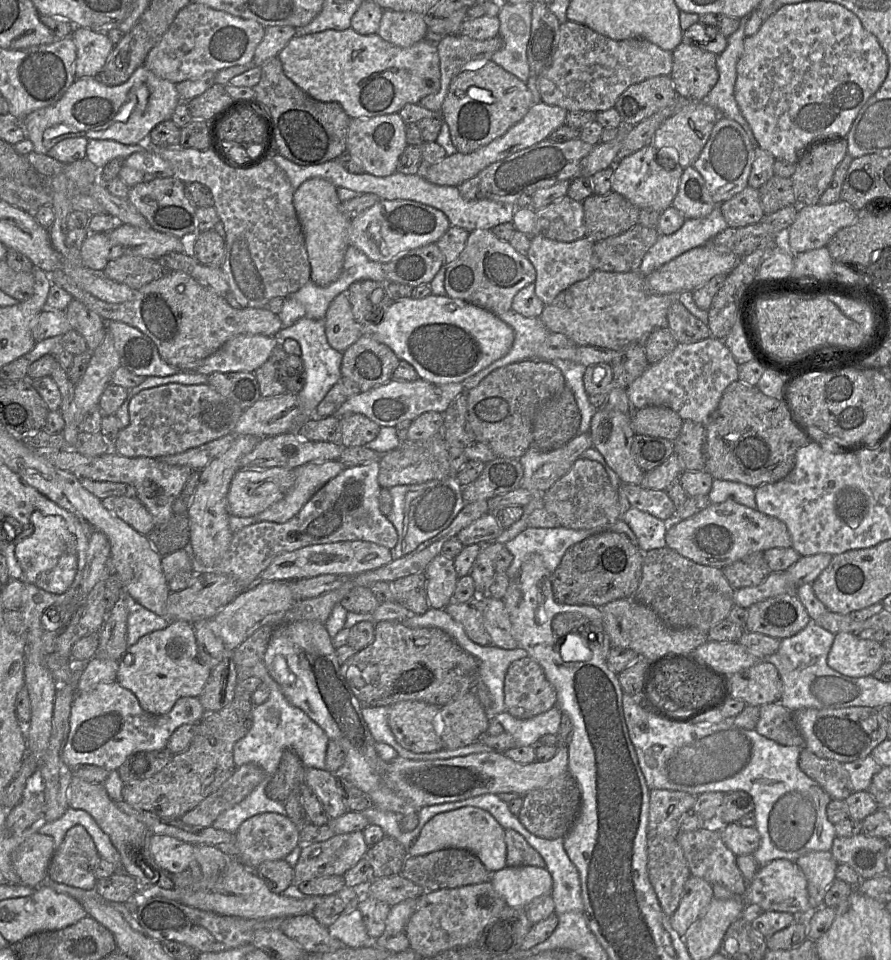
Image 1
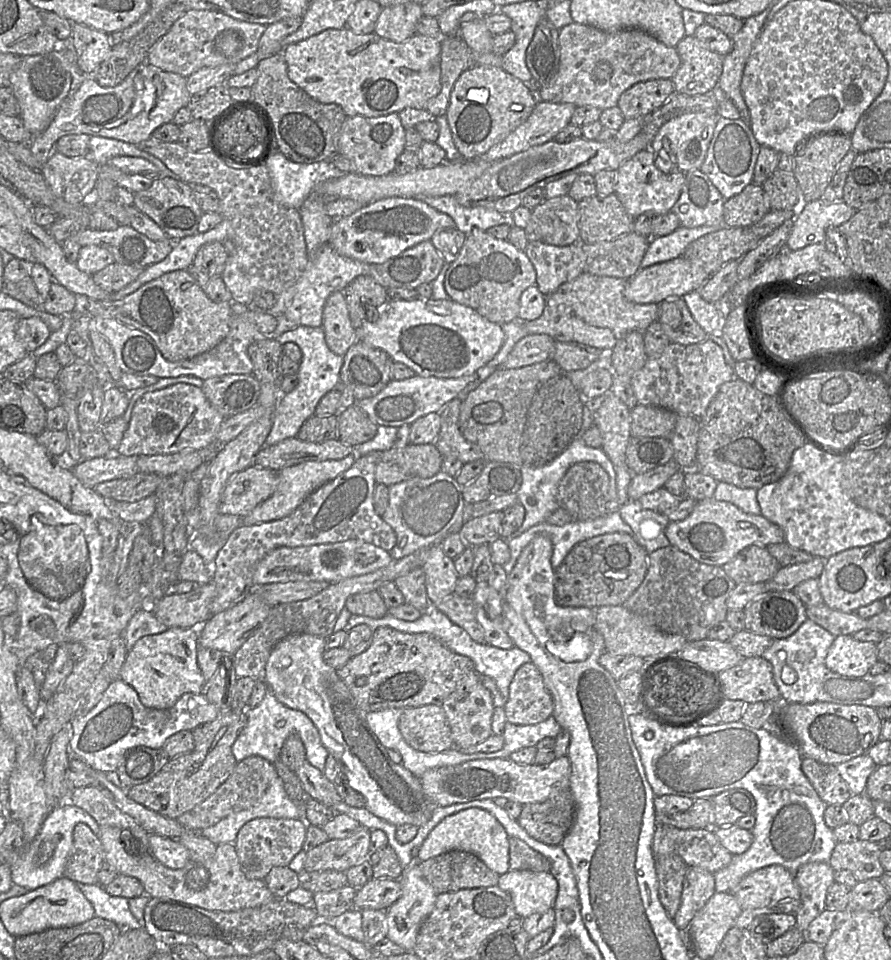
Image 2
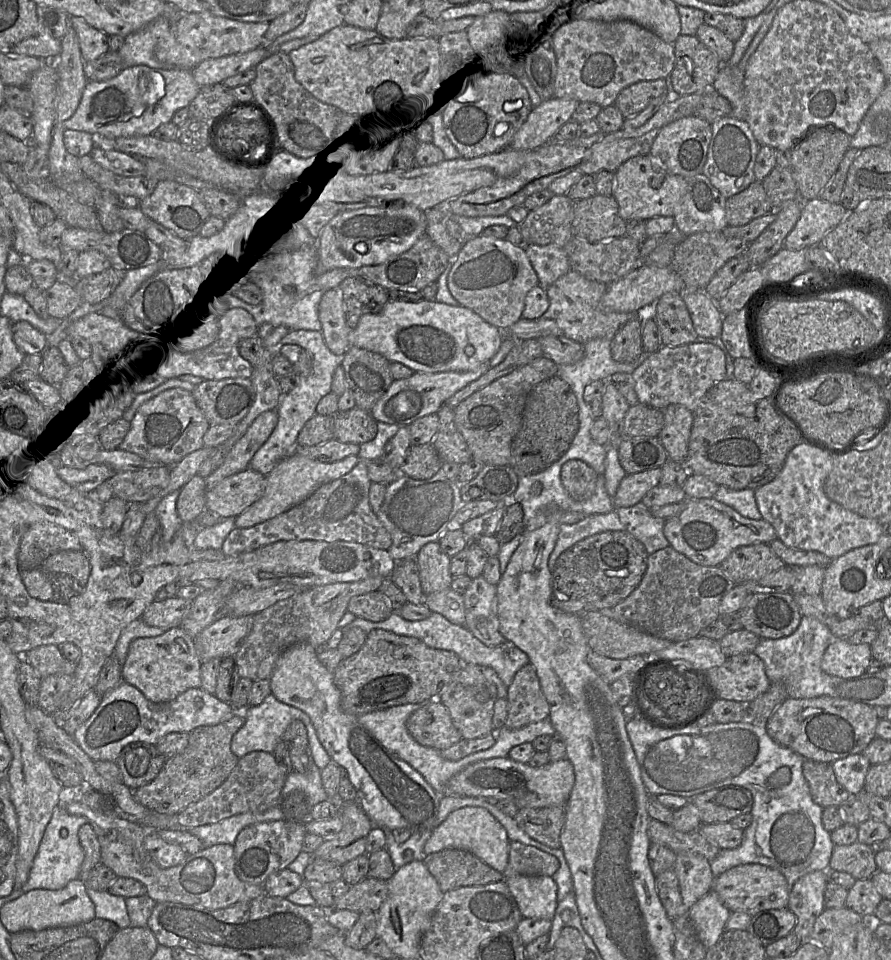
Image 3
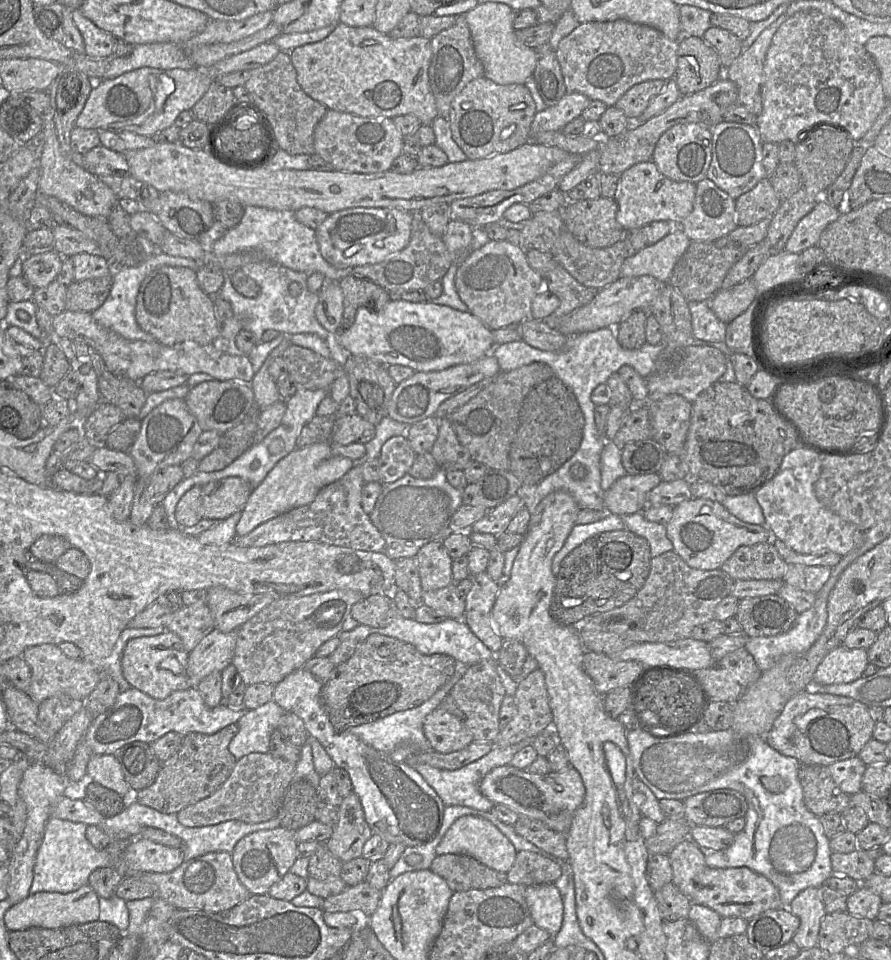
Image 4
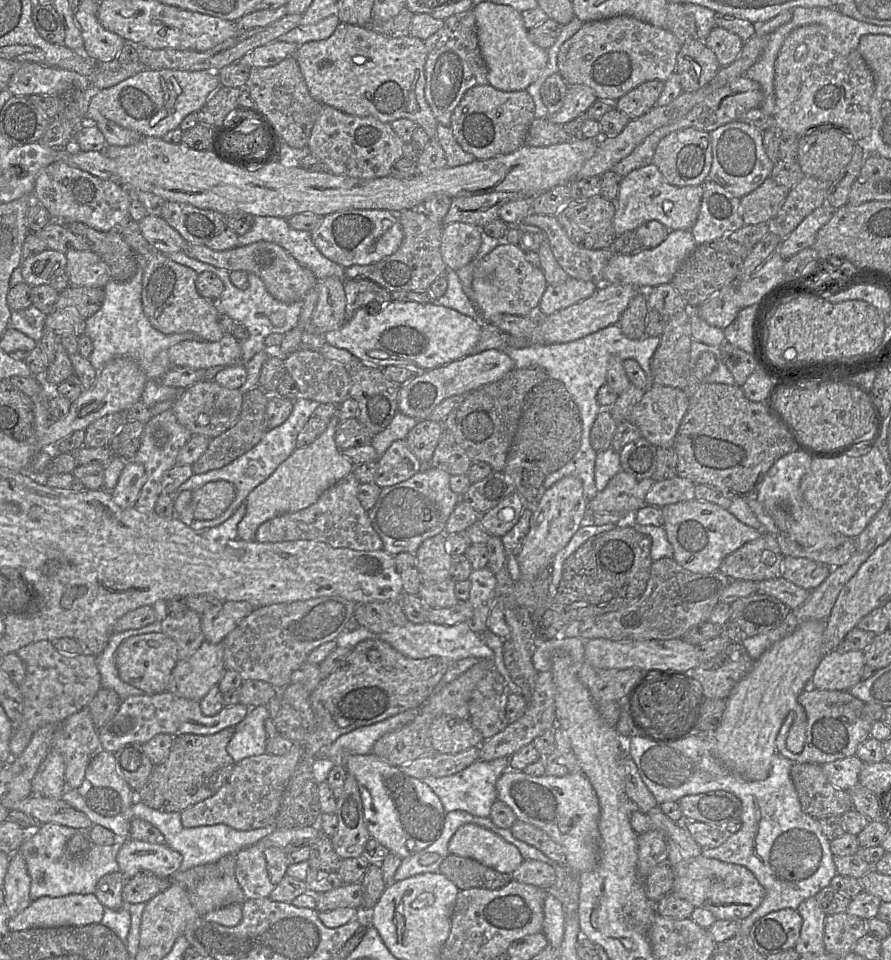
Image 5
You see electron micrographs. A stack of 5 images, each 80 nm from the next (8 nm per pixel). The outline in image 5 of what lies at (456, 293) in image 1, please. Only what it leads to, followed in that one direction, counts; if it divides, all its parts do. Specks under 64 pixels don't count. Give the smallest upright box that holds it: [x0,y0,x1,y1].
[472,241,548,322]

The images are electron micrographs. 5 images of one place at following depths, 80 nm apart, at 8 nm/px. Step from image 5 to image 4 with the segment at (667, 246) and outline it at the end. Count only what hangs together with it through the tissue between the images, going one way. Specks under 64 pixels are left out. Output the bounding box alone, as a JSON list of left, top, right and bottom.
[621,227,691,283]

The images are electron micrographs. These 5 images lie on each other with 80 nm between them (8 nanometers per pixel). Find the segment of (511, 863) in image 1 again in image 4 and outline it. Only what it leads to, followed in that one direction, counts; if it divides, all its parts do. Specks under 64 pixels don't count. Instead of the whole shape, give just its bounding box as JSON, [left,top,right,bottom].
[506,851,562,887]

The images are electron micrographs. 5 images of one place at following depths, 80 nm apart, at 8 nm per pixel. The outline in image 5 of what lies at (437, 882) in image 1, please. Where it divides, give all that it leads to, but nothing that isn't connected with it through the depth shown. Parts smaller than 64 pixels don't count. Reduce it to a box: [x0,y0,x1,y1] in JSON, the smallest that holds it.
[439,854,512,891]

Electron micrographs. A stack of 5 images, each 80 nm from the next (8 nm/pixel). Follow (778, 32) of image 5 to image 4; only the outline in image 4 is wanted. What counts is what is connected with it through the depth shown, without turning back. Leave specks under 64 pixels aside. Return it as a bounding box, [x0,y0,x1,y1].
[723,15,788,115]

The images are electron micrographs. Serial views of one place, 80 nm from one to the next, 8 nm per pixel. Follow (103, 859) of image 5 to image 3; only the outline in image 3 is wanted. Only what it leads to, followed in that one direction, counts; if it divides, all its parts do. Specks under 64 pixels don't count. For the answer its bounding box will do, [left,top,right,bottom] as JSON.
[22,806,89,893]

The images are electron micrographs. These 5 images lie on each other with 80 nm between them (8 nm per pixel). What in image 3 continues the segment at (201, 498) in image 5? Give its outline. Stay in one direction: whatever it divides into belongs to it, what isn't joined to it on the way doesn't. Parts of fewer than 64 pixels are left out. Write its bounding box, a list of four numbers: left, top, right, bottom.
[206,468,266,518]

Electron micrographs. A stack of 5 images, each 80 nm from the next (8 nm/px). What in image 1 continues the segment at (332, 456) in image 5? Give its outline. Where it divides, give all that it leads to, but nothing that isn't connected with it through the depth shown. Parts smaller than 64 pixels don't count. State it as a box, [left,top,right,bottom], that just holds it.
[256,460,345,523]

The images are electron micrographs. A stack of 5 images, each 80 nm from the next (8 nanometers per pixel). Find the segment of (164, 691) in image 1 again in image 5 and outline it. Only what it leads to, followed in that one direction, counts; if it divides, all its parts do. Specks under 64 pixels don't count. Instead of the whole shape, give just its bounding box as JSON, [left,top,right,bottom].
[115,632,177,694]

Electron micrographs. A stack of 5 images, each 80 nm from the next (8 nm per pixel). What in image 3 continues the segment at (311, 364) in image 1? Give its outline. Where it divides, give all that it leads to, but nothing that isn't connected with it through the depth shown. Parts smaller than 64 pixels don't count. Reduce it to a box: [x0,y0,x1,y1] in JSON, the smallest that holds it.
[249,330,343,476]

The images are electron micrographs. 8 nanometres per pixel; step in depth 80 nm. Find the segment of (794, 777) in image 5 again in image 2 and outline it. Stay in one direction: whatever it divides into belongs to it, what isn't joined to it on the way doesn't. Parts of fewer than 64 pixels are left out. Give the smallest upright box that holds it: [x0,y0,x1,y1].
[801,757,852,805]

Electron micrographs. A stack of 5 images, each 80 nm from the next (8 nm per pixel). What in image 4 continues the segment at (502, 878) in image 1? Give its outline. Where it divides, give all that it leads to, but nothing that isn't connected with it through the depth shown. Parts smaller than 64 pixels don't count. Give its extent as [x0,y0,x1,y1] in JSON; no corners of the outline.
[524,883,563,938]

